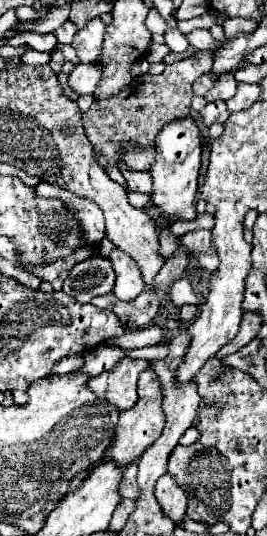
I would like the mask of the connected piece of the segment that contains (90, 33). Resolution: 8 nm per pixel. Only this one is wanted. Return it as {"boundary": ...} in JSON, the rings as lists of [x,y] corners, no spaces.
{"boundary":[[[93,18],[87,22],[85,28],[81,28],[71,44],[79,56],[81,62],[97,62],[99,58],[99,18]]]}

